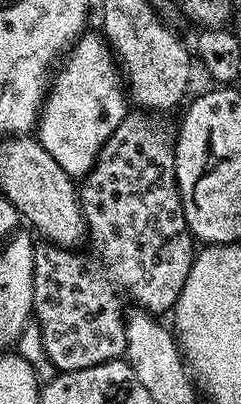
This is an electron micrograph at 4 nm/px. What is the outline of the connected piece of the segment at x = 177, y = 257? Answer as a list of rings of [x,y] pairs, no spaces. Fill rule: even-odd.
[[[143,110],[128,111],[127,116],[117,126],[117,130],[113,130],[113,134],[99,151],[99,157],[95,159],[95,164],[91,168],[91,171],[82,177],[81,183],[78,185],[79,205],[83,207],[83,218],[87,221],[89,240],[95,243],[95,248],[99,251],[99,256],[103,261],[90,260],[89,257],[82,256],[82,251],[70,248],[61,248],[58,246],[43,246],[47,248],[42,248],[42,246],[36,247],[35,277],[33,278],[33,316],[36,321],[39,319],[39,340],[43,343],[43,352],[47,355],[48,362],[55,367],[54,371],[56,373],[85,370],[89,366],[97,366],[110,360],[118,360],[126,353],[127,325],[125,323],[123,304],[119,301],[118,284],[123,288],[128,288],[135,295],[135,300],[139,303],[136,305],[140,309],[146,310],[151,314],[160,314],[159,312],[170,313],[179,300],[181,290],[187,281],[187,275],[191,273],[191,261],[193,259],[191,244],[193,245],[193,237],[187,230],[185,214],[181,206],[181,194],[177,186],[177,178],[175,177],[175,136],[172,129],[170,132],[159,120],[162,119],[158,115],[148,114]]]

